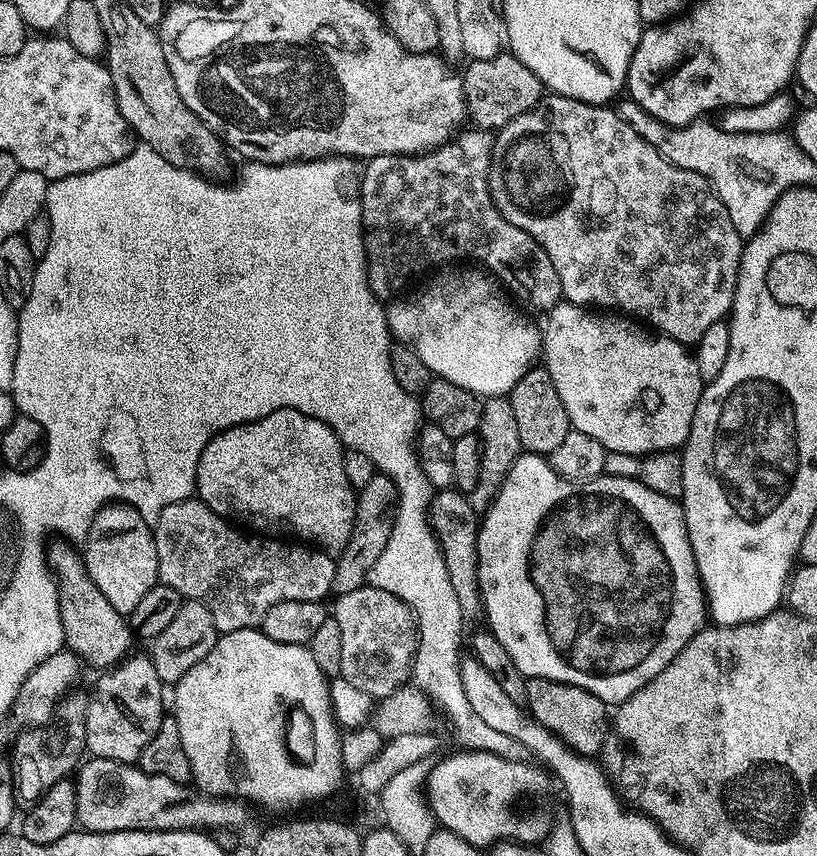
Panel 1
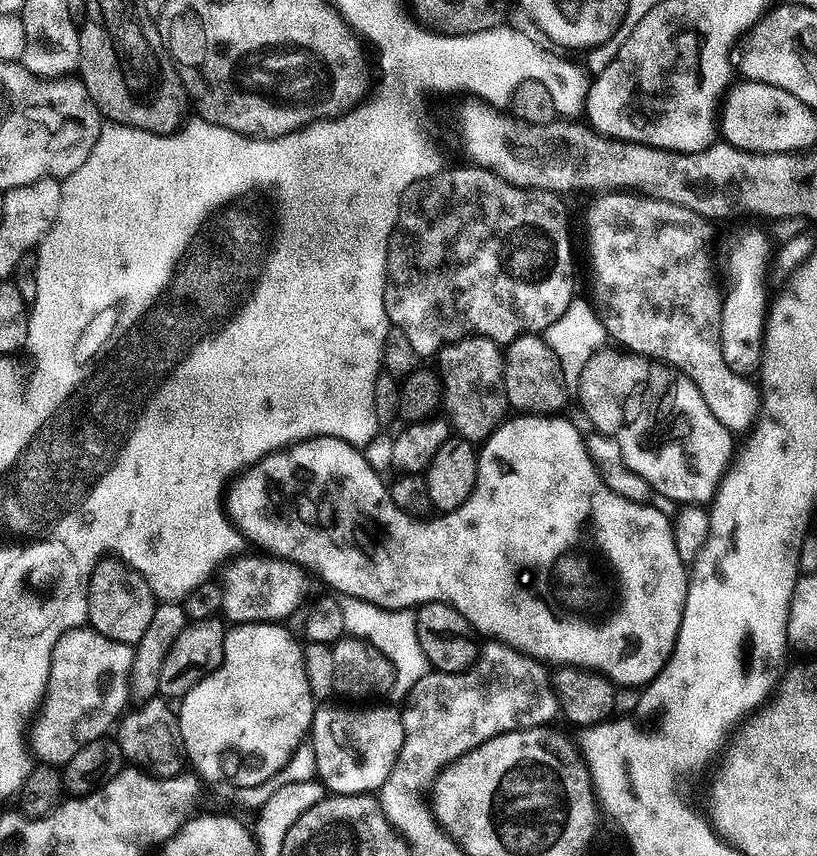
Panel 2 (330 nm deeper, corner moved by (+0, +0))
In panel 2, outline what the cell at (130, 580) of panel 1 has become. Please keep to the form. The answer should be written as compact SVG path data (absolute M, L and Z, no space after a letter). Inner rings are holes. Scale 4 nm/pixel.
M101 558L94 566L88 587L86 620L98 634L114 642L135 646L142 634L146 634L146 626L150 626L150 618L154 618L157 603L146 578L142 578L142 574L135 572L125 561Z

